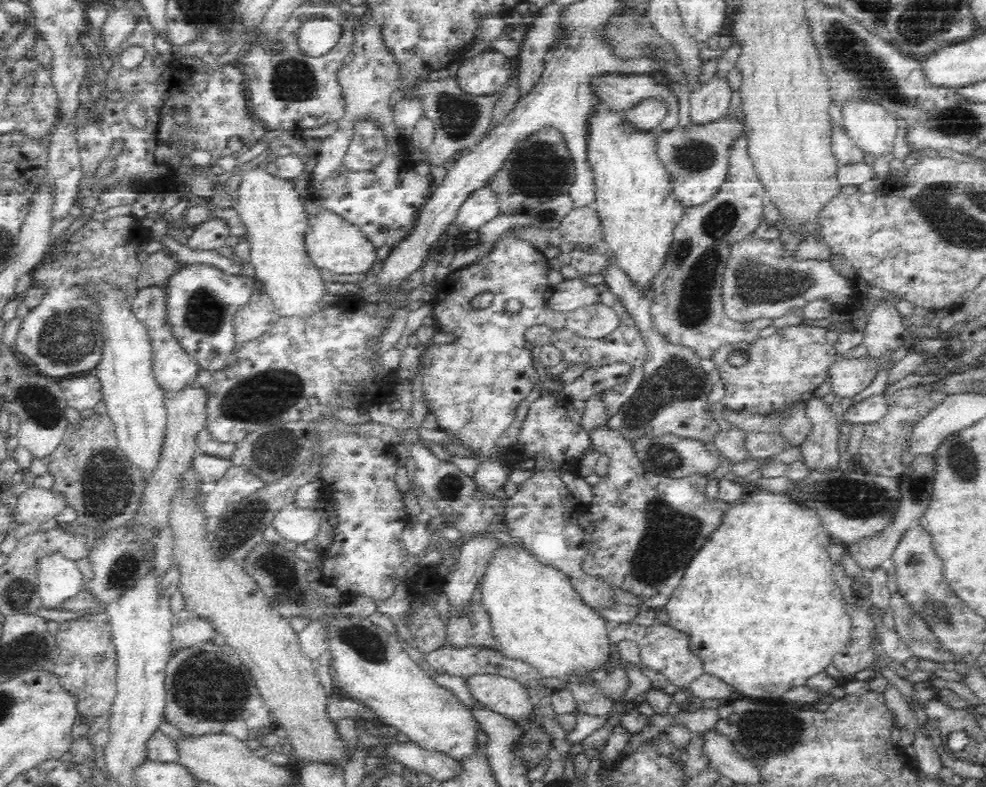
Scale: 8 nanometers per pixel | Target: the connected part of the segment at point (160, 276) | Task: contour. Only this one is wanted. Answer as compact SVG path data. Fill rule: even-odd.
M166 249L148 255L137 274L137 288L163 286L176 272L177 259Z

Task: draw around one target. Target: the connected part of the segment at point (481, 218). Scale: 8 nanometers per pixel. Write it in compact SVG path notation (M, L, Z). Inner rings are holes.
M489 184L476 187L467 192L451 221L460 230L475 229L499 212L499 199L498 191Z

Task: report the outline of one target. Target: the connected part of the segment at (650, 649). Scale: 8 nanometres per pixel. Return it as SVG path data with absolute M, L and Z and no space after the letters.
M655 623L655 625L650 626L643 630L642 628L634 628L632 632L636 632L634 636L634 641L642 648L642 653L645 660L645 666L662 674L666 680L666 684L672 684L674 688L678 690L684 690L687 688L689 691L690 684L694 680L698 680L702 674L705 673L704 665L702 662L702 657L692 652L690 649L690 639L686 634L674 629L668 623Z

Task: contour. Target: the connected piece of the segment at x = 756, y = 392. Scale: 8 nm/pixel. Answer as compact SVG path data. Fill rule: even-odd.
M802 324L778 328L767 338L759 337L756 344L748 350L748 358L742 364L734 364L730 360L730 356L732 356L730 348L720 348L719 351L714 352L712 358L720 370L720 376L726 381L726 394L720 400L720 404L730 408L732 412L747 414L756 411L770 413L778 410L784 404L800 401L801 392L810 387L818 387L827 377L826 365L838 357L834 347L826 341L825 332L827 330L822 326Z

